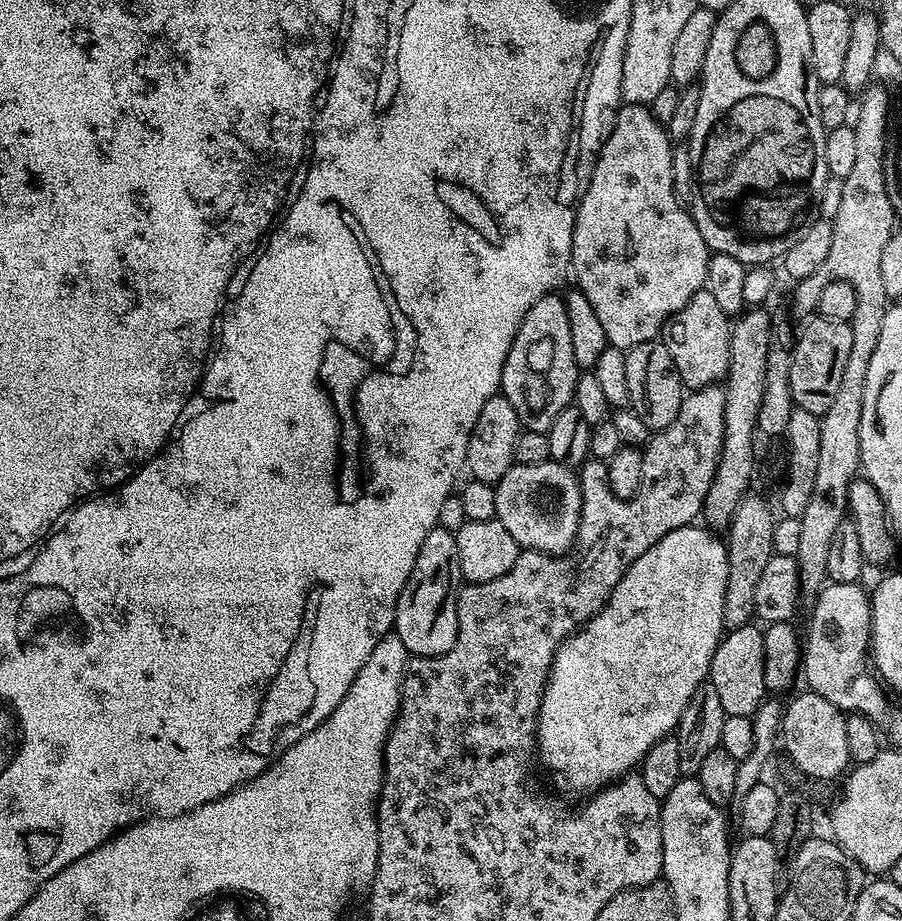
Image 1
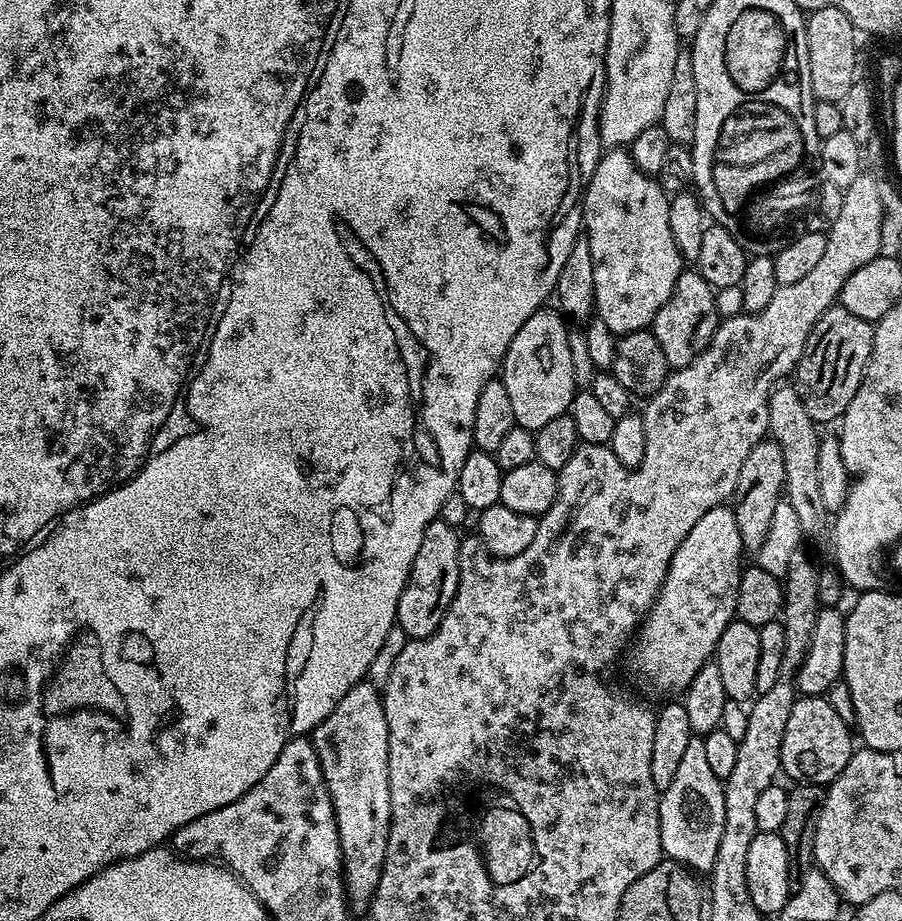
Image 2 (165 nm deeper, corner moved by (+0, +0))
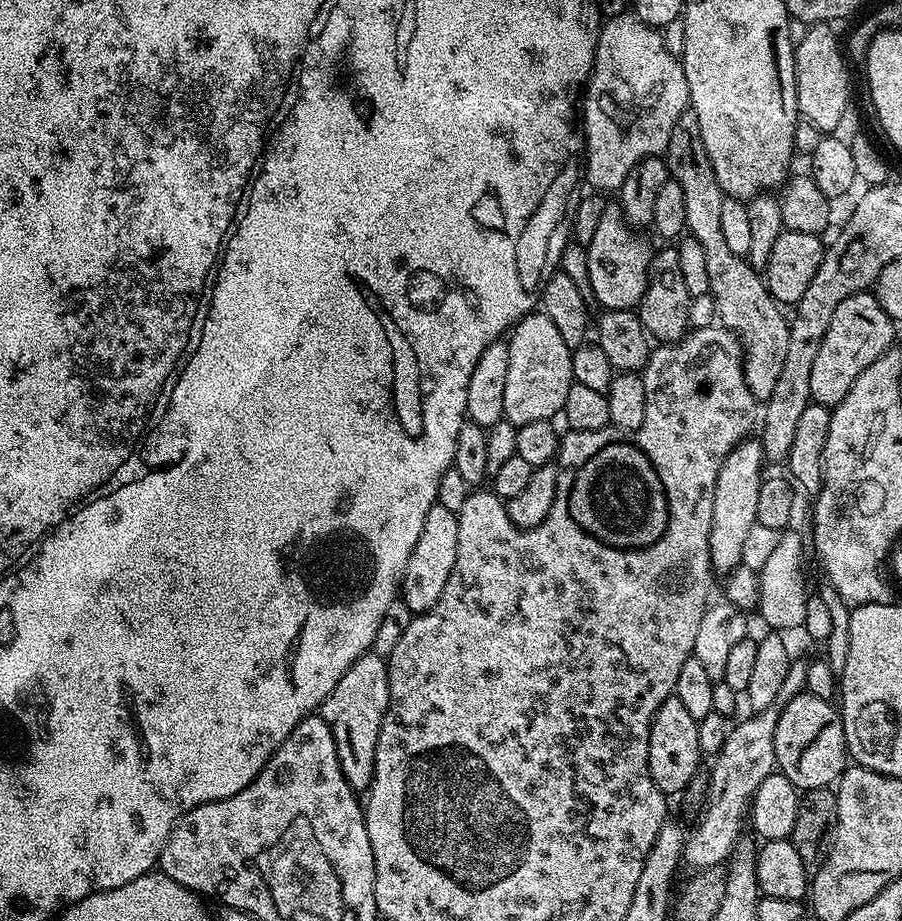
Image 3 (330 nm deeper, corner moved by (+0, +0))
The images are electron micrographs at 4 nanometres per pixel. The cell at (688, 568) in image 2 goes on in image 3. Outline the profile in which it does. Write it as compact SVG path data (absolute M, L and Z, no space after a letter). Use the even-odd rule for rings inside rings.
M749 438L742 441L722 462L722 470L718 470L718 482L714 490L714 514L712 515L712 525L710 526L710 554L712 555L712 566L717 573L727 574L733 572L741 564L742 546L745 545L750 528L757 523L757 503L758 492L761 481L766 476L766 469L763 446L759 439Z

